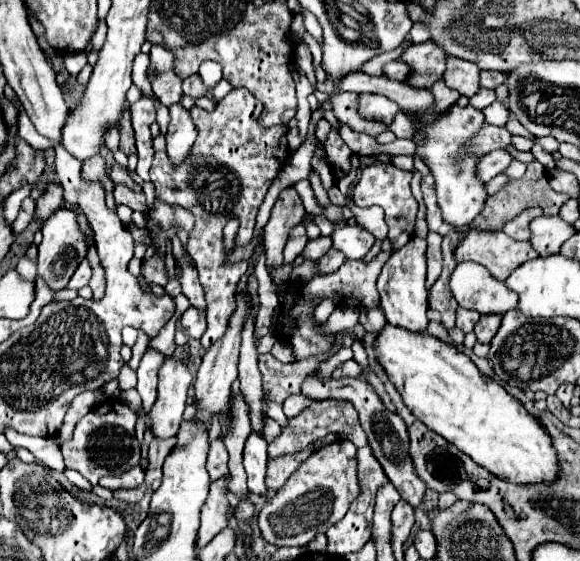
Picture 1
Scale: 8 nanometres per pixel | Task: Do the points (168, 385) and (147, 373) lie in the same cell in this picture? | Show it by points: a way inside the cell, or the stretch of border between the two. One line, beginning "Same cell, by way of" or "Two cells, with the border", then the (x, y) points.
Two cells, with the border (149, 429), (152, 427), (152, 419), (150, 416), (150, 412), (158, 397), (158, 372), (161, 368), (161, 365), (163, 364), (164, 356)

